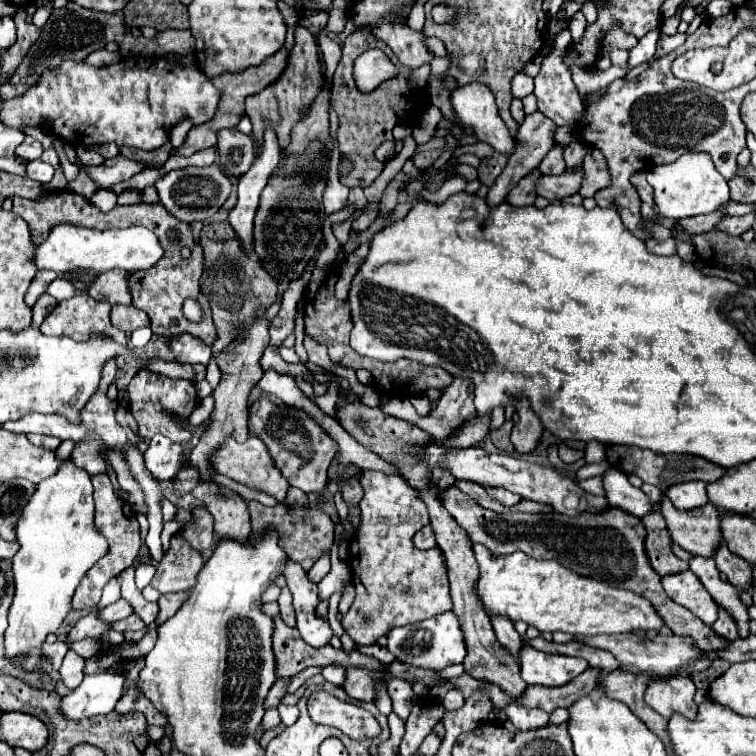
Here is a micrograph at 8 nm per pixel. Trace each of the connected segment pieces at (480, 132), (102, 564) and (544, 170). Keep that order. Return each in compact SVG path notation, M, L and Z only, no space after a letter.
M472 83L460 87L450 97L458 121L474 129L474 135L492 145L496 151L504 155L512 155L516 151L516 139L510 135L502 117L498 115L498 107L494 95L486 85Z
M94 475L92 485L94 485L94 501L96 501L96 527L108 539L110 551L86 573L84 581L80 583L80 589L76 589L76 593L74 593L72 609L82 609L82 611L96 607L104 585L112 577L118 577L126 567L130 567L140 551L140 527L138 527L136 511L130 507L128 501L120 499L114 493L114 487L112 487L108 475Z
M556 145L548 151L548 155L542 159L542 163L538 165L538 171L542 175L558 175L558 173L564 173L566 171L566 163L562 159L562 147Z

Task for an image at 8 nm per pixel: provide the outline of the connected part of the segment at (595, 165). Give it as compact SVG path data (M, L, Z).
M588 147L586 159L582 163L582 171L584 171L584 181L578 191L582 197L592 197L598 189L604 189L610 185L610 175L606 173L608 169L602 163L602 153L598 149Z

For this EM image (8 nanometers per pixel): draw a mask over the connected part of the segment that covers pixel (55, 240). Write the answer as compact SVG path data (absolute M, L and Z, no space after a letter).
M56 225L50 229L46 241L36 247L36 265L38 269L54 269L54 271L74 271L86 269L104 273L110 269L124 269L128 273L150 269L160 261L164 249L160 247L158 237L144 227L128 227L128 229L88 229L82 225Z

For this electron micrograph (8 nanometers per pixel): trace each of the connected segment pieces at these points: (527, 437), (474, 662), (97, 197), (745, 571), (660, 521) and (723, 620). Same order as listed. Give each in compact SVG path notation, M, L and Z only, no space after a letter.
M520 401L520 405L516 405L516 413L518 413L518 423L512 429L510 441L514 443L518 453L530 453L538 447L544 427L540 425L540 417L536 417L532 409L528 409L528 401Z
M438 466L433 470L432 487L427 491L420 491L420 497L428 505L430 525L436 533L438 547L442 549L442 553L446 557L454 613L460 617L460 625L462 625L466 645L468 645L468 653L466 653L466 659L464 659L464 669L466 669L468 675L472 675L476 679L486 679L494 685L500 685L500 689L504 689L504 693L508 693L510 697L520 697L520 693L524 693L524 689L528 687L524 683L524 679L520 677L520 665L518 665L516 657L512 657L508 653L508 649L504 649L496 641L496 635L492 633L492 623L488 619L488 613L484 613L484 609L480 609L480 597L476 597L475 585L479 568L476 559L472 557L472 541L470 541L468 533L464 533L464 529L454 521L454 517L440 503L439 489L444 491L452 483L456 483L456 477L452 477L451 472L447 469Z
M100 189L92 195L92 205L96 205L102 213L108 213L110 209L116 207L116 195L108 189Z
M722 543L722 549L716 551L716 567L726 575L728 583L738 587L740 591L748 591L752 585L752 565L738 555L730 553L730 549Z
M654 511L646 517L642 517L646 527L646 541L644 549L648 553L648 561L652 563L652 569L660 575L674 575L688 569L688 563L680 561L672 553L672 537L668 533L668 527L664 525L664 517L660 511Z
M720 609L718 621L712 625L712 629L714 629L714 633L716 633L716 635L724 637L726 641L736 641L736 639L738 639L736 623L734 623L734 619L732 619L724 609Z

